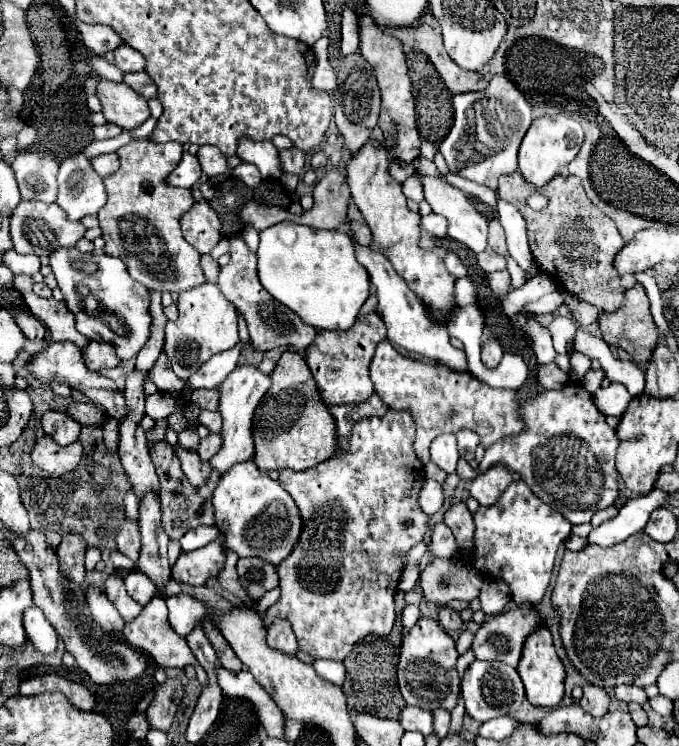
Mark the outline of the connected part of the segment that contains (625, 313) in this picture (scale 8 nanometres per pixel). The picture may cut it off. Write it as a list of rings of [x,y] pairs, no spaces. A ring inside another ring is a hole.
[[[635,284],[633,288],[629,288],[625,292],[625,300],[623,300],[623,304],[621,304],[621,308],[617,312],[601,314],[599,316],[599,324],[601,324],[603,340],[607,344],[613,344],[613,346],[623,348],[627,354],[631,354],[631,358],[637,364],[645,364],[645,362],[651,360],[651,352],[657,346],[659,332],[657,332],[657,326],[655,326],[653,316],[649,312],[649,298],[647,298],[645,288],[641,284]]]

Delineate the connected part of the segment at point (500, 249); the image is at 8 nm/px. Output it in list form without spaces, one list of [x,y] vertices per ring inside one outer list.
[[[491,220],[489,224],[489,246],[493,248],[495,254],[507,256],[507,242],[505,242],[505,234],[499,220]]]

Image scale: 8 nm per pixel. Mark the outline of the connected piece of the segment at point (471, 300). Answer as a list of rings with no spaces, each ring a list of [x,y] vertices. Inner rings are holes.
[[[469,278],[455,280],[455,302],[457,302],[457,306],[465,306],[465,304],[475,304],[477,302],[477,292],[475,292],[475,288],[473,288]]]

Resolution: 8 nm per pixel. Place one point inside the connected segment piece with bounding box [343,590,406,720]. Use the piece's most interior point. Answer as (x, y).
(371, 687)

